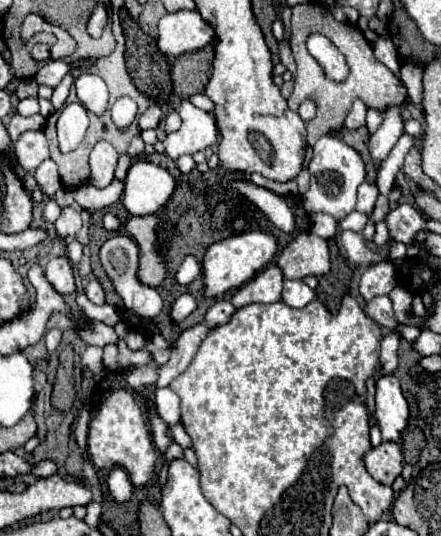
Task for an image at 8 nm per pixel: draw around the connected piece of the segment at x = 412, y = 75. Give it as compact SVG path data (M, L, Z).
M403 64L401 66L401 82L407 88L409 100L415 104L415 108L423 108L423 66L419 64Z

